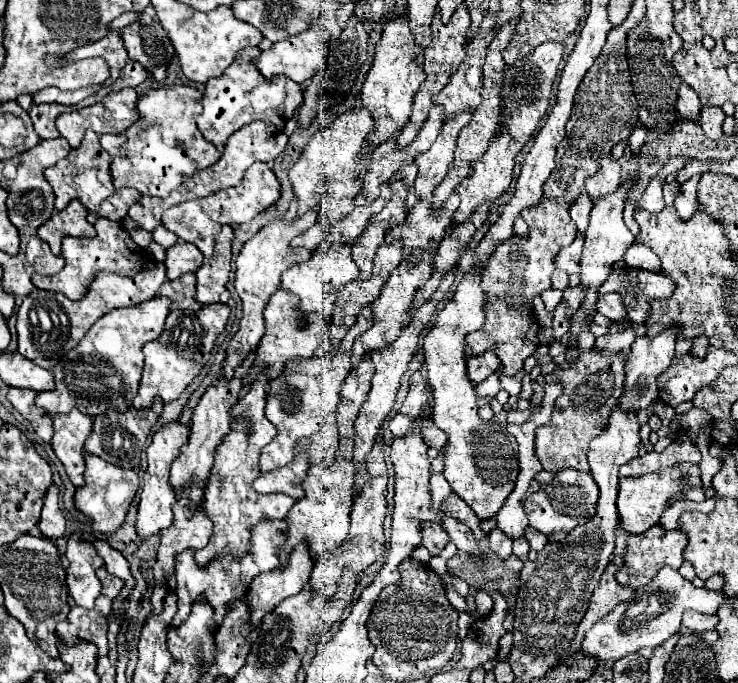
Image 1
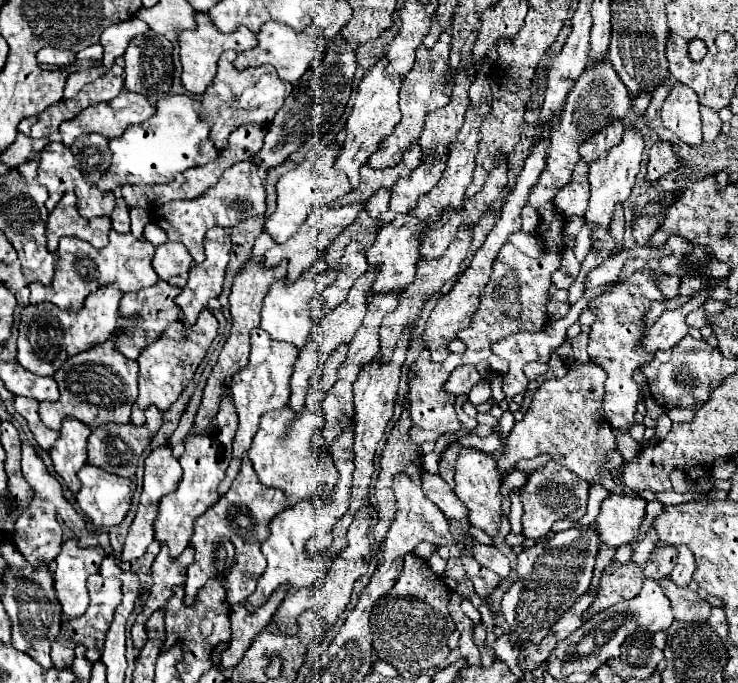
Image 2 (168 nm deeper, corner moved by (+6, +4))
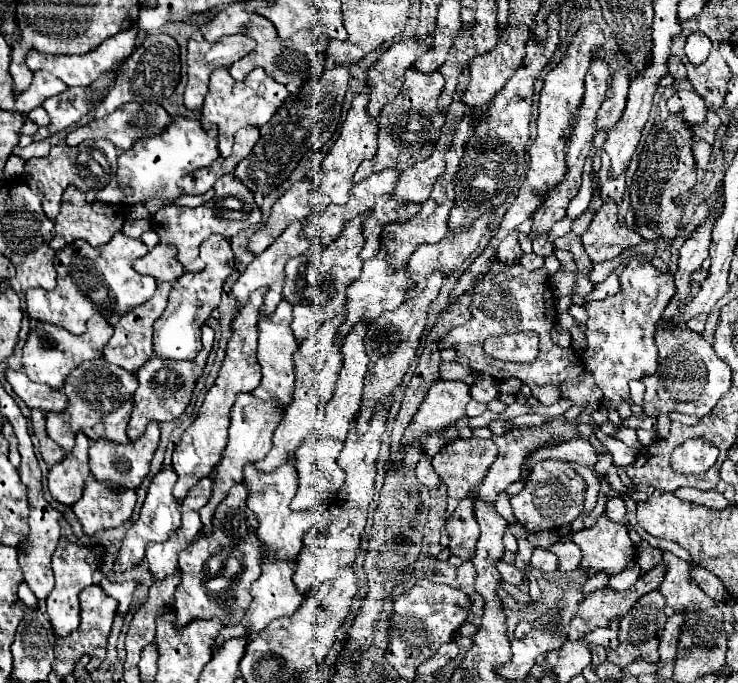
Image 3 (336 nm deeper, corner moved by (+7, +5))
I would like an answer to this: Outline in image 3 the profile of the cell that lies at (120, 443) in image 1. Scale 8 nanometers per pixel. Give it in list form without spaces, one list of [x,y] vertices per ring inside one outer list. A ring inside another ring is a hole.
[[[149,422],[145,434],[137,442],[127,442],[125,446],[117,446],[115,442],[93,442],[89,448],[89,462],[91,462],[91,474],[95,480],[111,484],[113,488],[129,488],[137,490],[143,478],[149,474],[149,464],[153,460],[155,448],[159,444],[159,424]]]

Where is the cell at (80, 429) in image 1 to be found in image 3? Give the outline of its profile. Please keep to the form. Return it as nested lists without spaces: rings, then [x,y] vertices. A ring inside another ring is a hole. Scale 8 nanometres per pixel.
[[[77,434],[73,454],[65,456],[63,462],[49,470],[49,492],[59,504],[73,506],[81,498],[83,488],[91,476],[87,458],[89,444],[91,442],[89,438],[85,438],[85,434]]]

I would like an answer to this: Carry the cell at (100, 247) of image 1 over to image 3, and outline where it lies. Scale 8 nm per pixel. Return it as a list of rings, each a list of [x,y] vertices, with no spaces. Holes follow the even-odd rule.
[[[117,232],[107,244],[93,248],[85,240],[77,240],[55,256],[57,286],[55,290],[31,288],[25,296],[27,314],[37,322],[49,322],[57,328],[65,328],[71,334],[83,334],[85,324],[91,316],[101,314],[105,320],[111,320],[113,314],[125,316],[129,310],[145,304],[155,288],[155,278],[141,276],[133,270],[133,260],[145,256],[149,248],[135,238],[129,238]]]

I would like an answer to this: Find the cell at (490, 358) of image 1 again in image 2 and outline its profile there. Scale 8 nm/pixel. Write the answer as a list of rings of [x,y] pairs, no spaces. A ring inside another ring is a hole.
[[[460,365],[452,371],[452,375],[446,381],[446,391],[452,395],[462,395],[468,393],[478,381],[480,381],[480,373],[474,365]]]

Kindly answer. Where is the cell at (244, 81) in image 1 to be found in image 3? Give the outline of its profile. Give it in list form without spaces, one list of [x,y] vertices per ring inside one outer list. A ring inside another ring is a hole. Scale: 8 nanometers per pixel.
[[[217,70],[217,72],[213,72],[213,78],[209,82],[209,92],[207,92],[205,104],[201,108],[201,124],[205,128],[217,126],[217,130],[219,130],[219,136],[217,136],[219,152],[221,152],[223,158],[227,158],[231,154],[231,148],[233,148],[235,132],[239,128],[245,128],[245,126],[261,128],[263,124],[267,124],[287,96],[289,96],[287,88],[283,84],[277,84],[263,70],[249,72],[243,82],[235,82],[231,78],[229,70]]]

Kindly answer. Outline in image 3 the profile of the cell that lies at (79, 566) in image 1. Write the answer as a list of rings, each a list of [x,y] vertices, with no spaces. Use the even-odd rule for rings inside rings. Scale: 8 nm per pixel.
[[[59,540],[59,546],[53,554],[53,572],[55,588],[47,598],[47,616],[57,636],[67,636],[79,628],[79,592],[91,584],[93,572],[99,568],[103,558],[103,546],[79,546],[69,540]]]

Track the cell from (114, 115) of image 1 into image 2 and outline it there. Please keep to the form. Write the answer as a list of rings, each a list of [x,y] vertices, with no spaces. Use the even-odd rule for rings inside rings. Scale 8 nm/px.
[[[122,91],[122,95],[114,97],[110,103],[98,103],[98,105],[90,105],[84,111],[80,111],[80,115],[76,115],[70,121],[64,121],[60,125],[60,135],[62,135],[62,143],[64,145],[72,145],[76,141],[78,135],[82,133],[100,133],[108,139],[122,135],[122,131],[128,125],[136,125],[146,121],[150,115],[154,115],[154,107],[148,103],[148,99],[140,93],[130,93],[130,91]]]

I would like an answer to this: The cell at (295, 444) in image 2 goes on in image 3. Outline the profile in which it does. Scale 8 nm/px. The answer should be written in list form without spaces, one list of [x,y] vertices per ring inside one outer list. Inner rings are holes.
[[[287,462],[285,466],[279,466],[277,470],[269,472],[269,474],[261,474],[257,472],[257,468],[253,464],[249,464],[245,468],[245,484],[247,484],[247,490],[249,490],[249,498],[247,498],[247,508],[253,510],[253,514],[257,516],[259,520],[259,528],[257,528],[257,538],[259,542],[263,544],[263,550],[261,550],[261,558],[263,560],[295,560],[297,554],[301,552],[301,542],[303,542],[303,536],[305,536],[305,530],[311,528],[311,524],[315,526],[315,518],[313,522],[307,520],[301,520],[303,516],[295,514],[289,510],[289,504],[297,492],[297,470],[293,466],[293,462]]]

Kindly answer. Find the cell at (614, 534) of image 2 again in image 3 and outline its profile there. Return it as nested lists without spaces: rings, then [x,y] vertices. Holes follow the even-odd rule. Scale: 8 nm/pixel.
[[[599,516],[593,528],[575,532],[571,540],[581,548],[581,568],[587,574],[619,574],[633,560],[633,542],[623,524]]]

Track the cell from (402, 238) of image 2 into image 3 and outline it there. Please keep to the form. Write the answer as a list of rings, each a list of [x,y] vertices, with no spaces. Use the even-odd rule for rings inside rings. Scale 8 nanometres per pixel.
[[[381,248],[377,258],[371,258],[369,262],[363,264],[363,272],[359,276],[359,280],[355,280],[349,290],[347,290],[347,302],[345,302],[345,308],[347,308],[347,318],[345,322],[341,324],[339,332],[337,332],[337,338],[345,338],[351,328],[359,322],[365,322],[365,324],[371,324],[379,318],[381,312],[385,310],[395,310],[403,304],[403,298],[405,298],[405,292],[407,292],[407,278],[405,278],[405,268],[403,270],[393,270],[393,266],[389,266],[389,262],[385,262],[385,250]]]

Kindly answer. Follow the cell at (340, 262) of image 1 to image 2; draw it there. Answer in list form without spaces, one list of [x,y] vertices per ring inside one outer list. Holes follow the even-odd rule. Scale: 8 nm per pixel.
[[[338,267],[328,269],[324,273],[320,273],[316,269],[308,269],[292,283],[286,277],[274,281],[272,289],[268,291],[268,295],[264,299],[264,307],[262,307],[262,313],[260,313],[262,329],[266,329],[278,341],[288,341],[288,343],[294,343],[298,349],[304,349],[304,345],[308,341],[308,335],[312,331],[312,325],[316,321],[314,309],[322,307],[322,303],[324,303],[322,291],[330,283],[334,283],[336,273],[338,273]]]

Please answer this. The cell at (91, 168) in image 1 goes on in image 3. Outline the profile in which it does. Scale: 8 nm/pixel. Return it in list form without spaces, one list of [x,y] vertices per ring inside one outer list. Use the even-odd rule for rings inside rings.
[[[63,140],[57,146],[53,146],[49,156],[31,158],[25,164],[23,182],[31,190],[43,194],[45,216],[55,220],[59,214],[59,206],[61,206],[61,194],[65,192],[67,186],[77,184],[79,190],[87,192],[93,188],[103,188],[111,180],[113,170],[117,170],[117,152],[119,152],[117,146],[113,146],[111,142],[105,142],[105,140],[85,140],[83,144],[73,148],[67,146]]]

